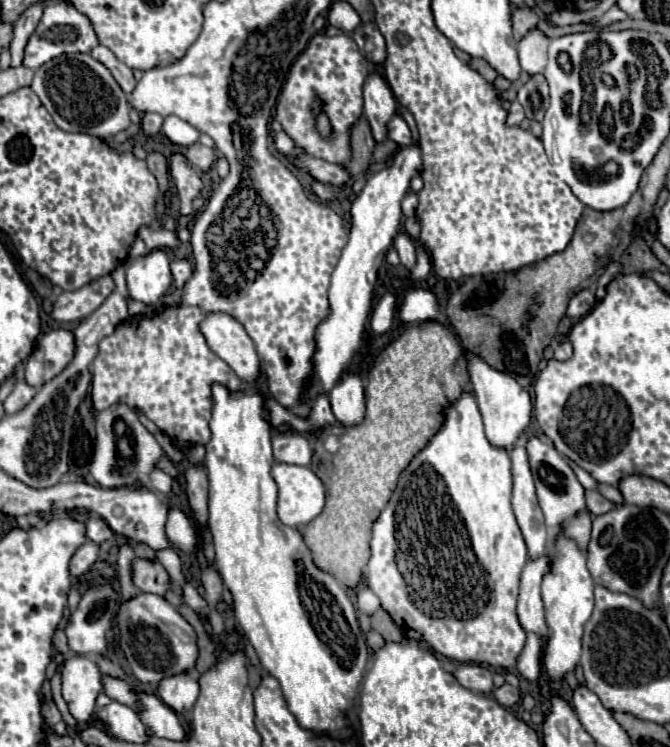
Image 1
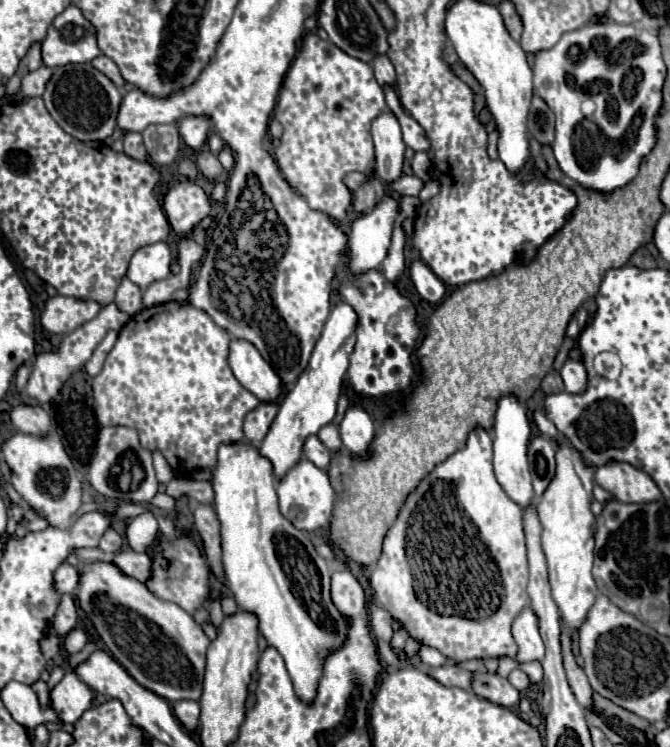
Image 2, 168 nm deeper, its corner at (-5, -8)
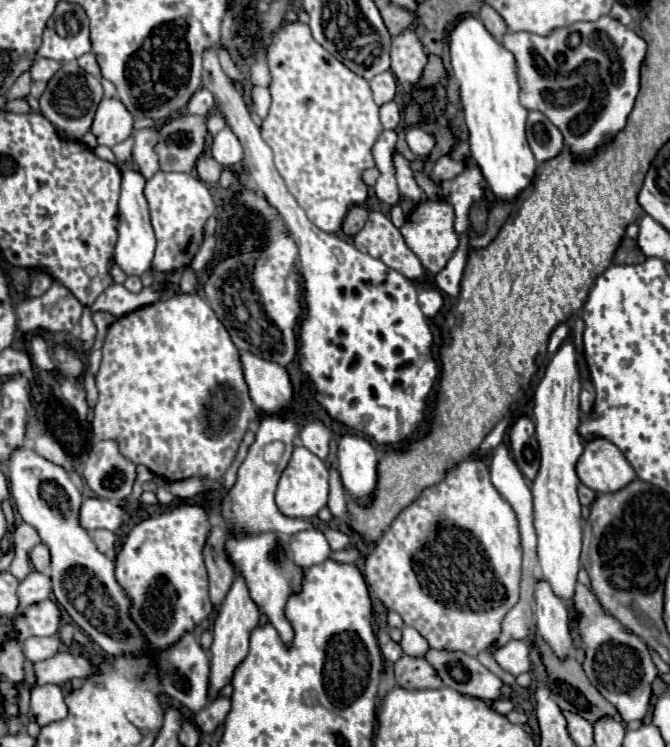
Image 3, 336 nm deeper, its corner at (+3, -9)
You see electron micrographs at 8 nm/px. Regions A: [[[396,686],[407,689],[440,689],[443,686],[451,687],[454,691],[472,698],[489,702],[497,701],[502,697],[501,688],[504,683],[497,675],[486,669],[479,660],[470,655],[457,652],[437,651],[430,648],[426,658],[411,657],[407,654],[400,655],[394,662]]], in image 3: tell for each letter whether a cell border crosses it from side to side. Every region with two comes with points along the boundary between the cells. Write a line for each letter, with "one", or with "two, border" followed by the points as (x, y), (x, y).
A: two, border (426, 658), (437, 672), (444, 685)

